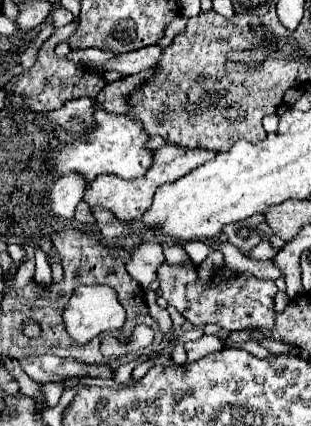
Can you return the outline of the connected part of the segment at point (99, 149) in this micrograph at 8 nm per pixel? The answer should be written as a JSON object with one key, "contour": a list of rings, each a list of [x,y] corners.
{"contour":[[[98,110],[94,118],[94,130],[86,134],[82,140],[76,140],[74,144],[62,148],[50,162],[50,168],[58,176],[68,172],[80,172],[88,182],[92,182],[92,178],[98,174],[114,174],[124,180],[142,178],[154,160],[152,150],[148,150],[150,136],[146,134],[144,124],[132,120],[128,114],[110,114],[104,110]]]}

